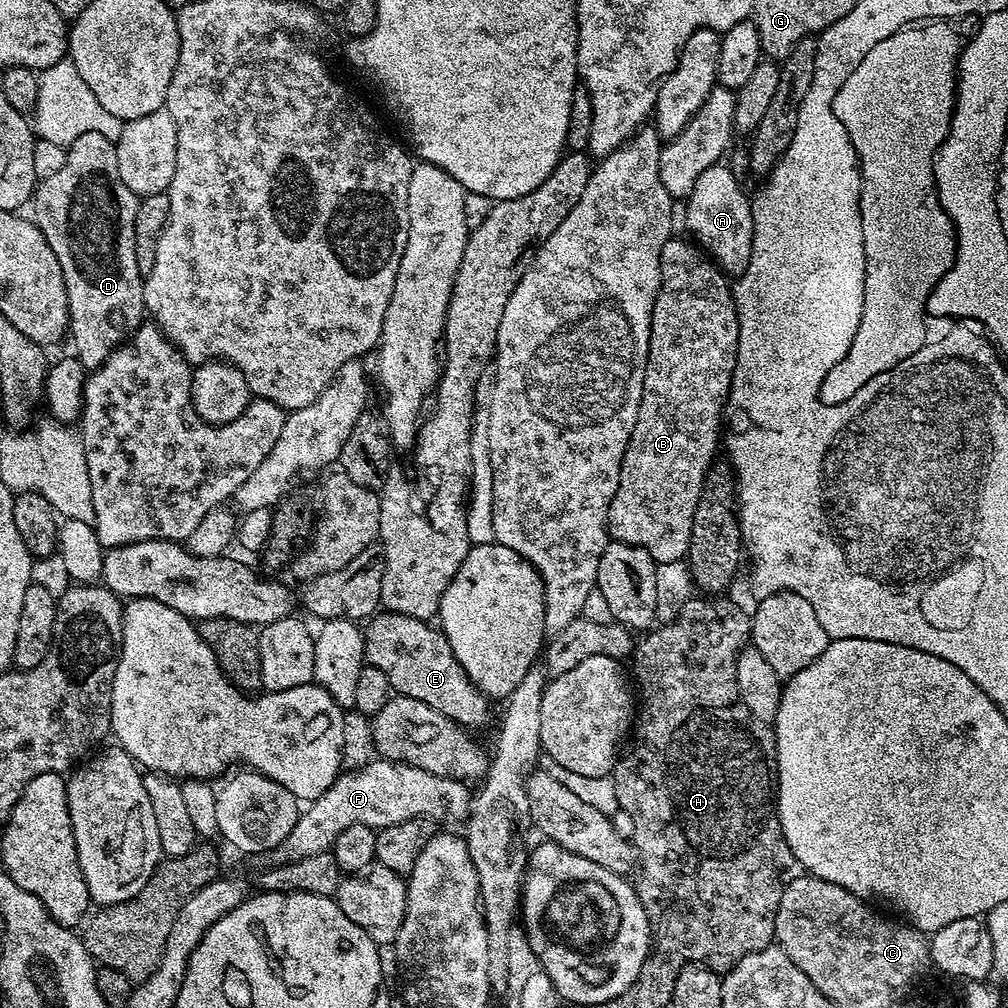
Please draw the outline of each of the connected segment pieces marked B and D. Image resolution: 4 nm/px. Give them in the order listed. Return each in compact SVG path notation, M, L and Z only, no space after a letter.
M670 238L662 246L662 254L660 255L660 289L656 295L656 301L652 307L652 321L650 322L650 346L648 347L648 361L646 362L646 370L644 371L644 385L642 386L642 398L638 406L638 418L634 422L634 430L630 434L630 442L626 446L626 454L622 458L622 466L620 467L620 477L618 478L618 490L614 490L614 498L608 507L608 519L606 521L608 526L608 535L612 540L621 540L623 544L633 544L642 550L646 550L652 556L652 559L657 564L665 564L666 562L674 562L675 560L683 561L688 555L688 547L690 546L690 530L694 530L694 510L700 501L700 494L704 489L704 475L714 462L712 455L716 452L716 444L721 443L722 440L722 417L724 415L724 405L728 399L728 390L732 375L734 374L734 366L736 365L736 350L738 344L738 324L736 322L736 303L732 300L732 288L730 287L730 280L727 275L695 243L689 242L684 238Z
M97 132L82 134L78 138L74 138L74 142L67 145L67 149L66 163L62 166L62 170L57 170L55 174L50 174L50 178L40 180L37 183L36 191L30 201L30 209L32 208L30 216L38 226L38 230L42 230L46 242L50 242L50 250L54 250L54 258L58 258L58 266L62 266L62 274L66 282L66 298L68 299L68 332L70 333L70 340L72 336L73 346L76 347L74 356L85 370L91 370L104 364L108 355L114 349L119 348L136 331L146 316L144 311L144 276L138 266L138 260L134 258L134 218L136 217L138 197L130 191L126 182L120 180L118 154L115 143L110 138Z

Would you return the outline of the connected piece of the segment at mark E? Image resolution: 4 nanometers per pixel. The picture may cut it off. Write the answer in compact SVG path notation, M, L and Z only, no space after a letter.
M381 611L363 625L364 659L386 674L393 693L426 703L465 730L480 728L488 720L489 697L462 670L443 631L432 626L413 616Z

